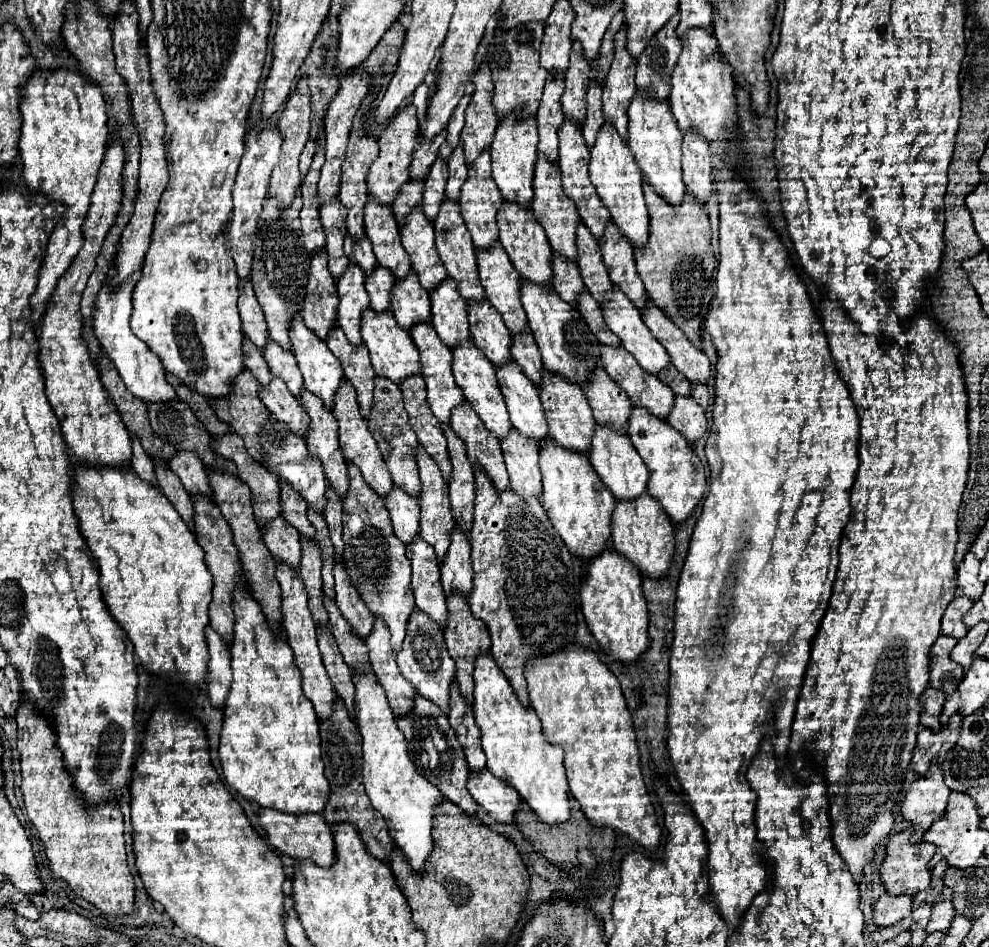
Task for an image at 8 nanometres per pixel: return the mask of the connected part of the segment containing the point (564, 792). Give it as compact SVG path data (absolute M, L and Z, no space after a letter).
M479 653L475 659L475 691L473 715L481 731L487 769L519 791L523 801L539 815L543 823L561 825L569 819L569 785L563 769L563 749L545 741L541 721L531 707L523 707L489 653Z

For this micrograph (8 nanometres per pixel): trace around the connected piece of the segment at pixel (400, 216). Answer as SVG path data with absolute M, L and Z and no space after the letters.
M407 181L397 197L397 201L393 201L393 213L397 217L397 223L403 223L403 219L409 215L409 211L419 205L423 199L423 181Z

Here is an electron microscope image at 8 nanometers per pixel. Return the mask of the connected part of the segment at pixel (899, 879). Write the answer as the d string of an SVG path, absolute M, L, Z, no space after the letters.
M913 827L889 837L887 855L879 869L881 883L889 895L915 895L929 887L931 871L927 869L927 863L935 853L935 845L911 845L911 831Z

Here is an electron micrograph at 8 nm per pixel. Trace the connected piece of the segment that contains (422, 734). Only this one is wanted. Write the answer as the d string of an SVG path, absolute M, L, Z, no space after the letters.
M419 693L413 697L413 709L405 715L397 717L397 725L401 733L405 735L409 757L415 763L417 773L421 773L429 783L433 783L449 801L453 801L457 807L461 807L469 817L477 815L477 803L469 795L465 783L469 775L465 753L457 741L455 731L451 729L447 715L437 709L437 705Z

